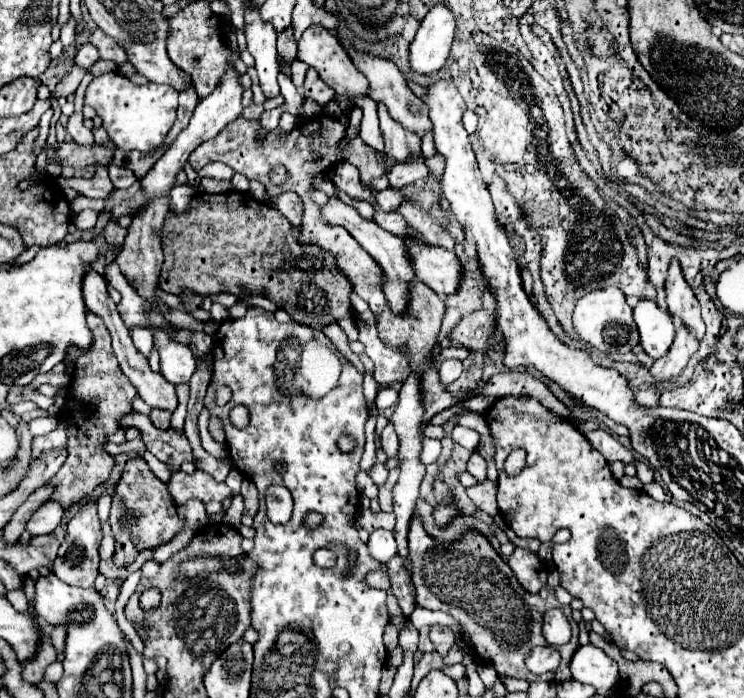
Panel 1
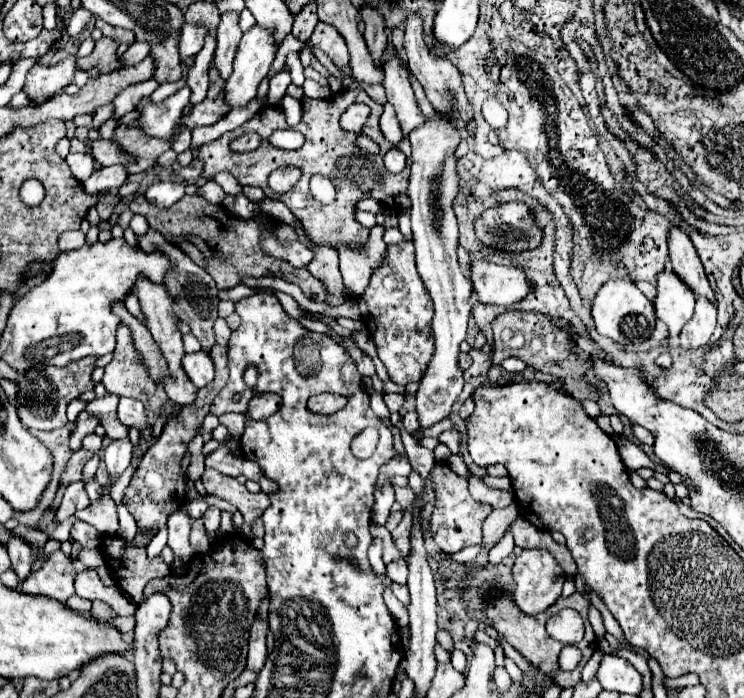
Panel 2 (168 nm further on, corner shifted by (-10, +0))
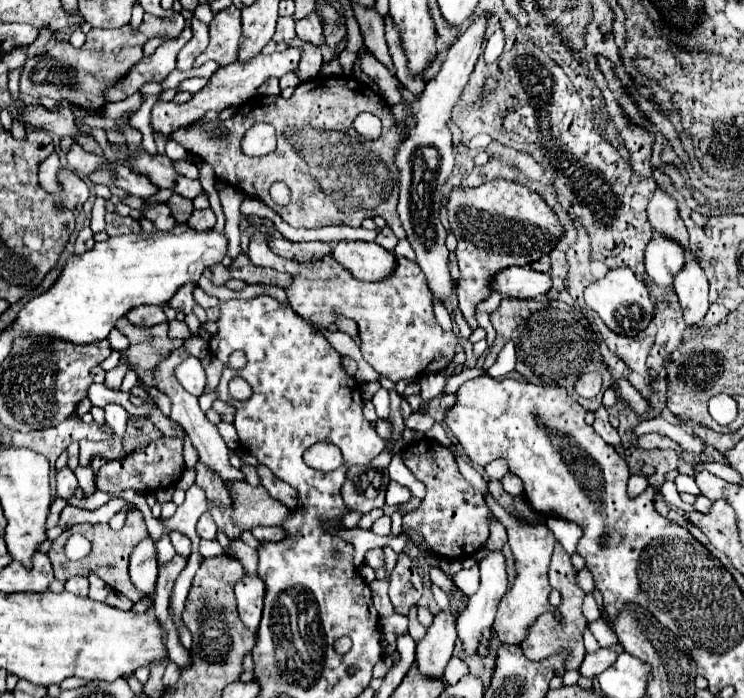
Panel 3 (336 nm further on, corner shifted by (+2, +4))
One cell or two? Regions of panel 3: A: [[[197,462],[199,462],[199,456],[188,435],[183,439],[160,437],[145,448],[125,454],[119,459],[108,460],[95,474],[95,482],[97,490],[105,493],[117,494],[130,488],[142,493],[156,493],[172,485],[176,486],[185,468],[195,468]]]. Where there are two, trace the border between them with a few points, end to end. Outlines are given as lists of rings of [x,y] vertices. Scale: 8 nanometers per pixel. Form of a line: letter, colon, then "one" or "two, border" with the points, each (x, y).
A: two, border (183, 439), (182, 457), (187, 467)

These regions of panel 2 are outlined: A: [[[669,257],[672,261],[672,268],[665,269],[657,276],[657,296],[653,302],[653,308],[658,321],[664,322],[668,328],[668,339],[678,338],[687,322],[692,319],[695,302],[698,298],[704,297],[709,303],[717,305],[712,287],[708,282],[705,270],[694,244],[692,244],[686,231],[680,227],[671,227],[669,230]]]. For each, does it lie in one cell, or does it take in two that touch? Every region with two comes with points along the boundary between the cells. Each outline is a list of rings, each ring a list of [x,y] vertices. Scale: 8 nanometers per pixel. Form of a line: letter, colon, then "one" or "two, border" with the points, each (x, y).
A: two, border (670, 268), (682, 283), (697, 298)

